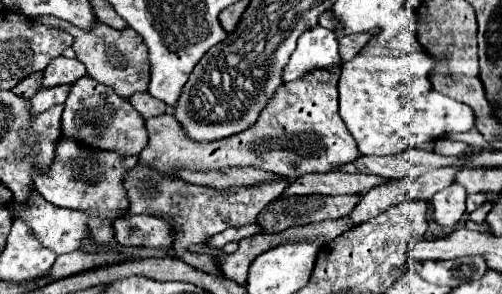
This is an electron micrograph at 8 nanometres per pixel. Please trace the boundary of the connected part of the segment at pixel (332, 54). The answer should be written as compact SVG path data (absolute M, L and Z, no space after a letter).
M316 25L314 29L306 29L306 33L298 37L296 49L290 55L290 61L286 63L286 69L282 73L282 81L294 81L314 69L324 69L332 65L340 65L338 39L330 29Z

